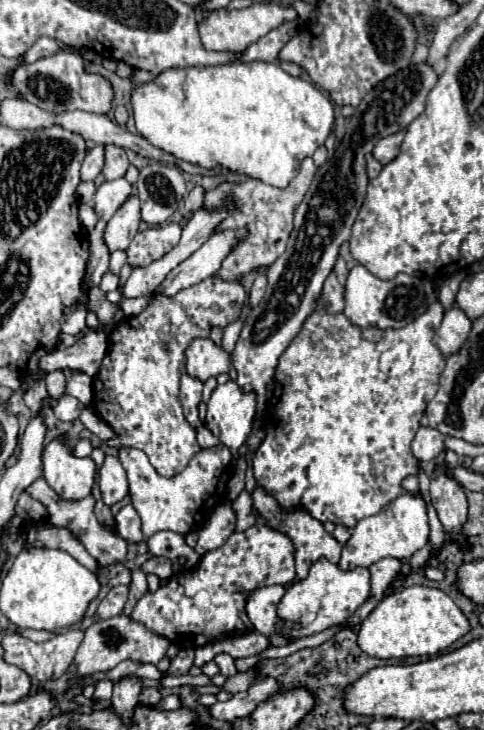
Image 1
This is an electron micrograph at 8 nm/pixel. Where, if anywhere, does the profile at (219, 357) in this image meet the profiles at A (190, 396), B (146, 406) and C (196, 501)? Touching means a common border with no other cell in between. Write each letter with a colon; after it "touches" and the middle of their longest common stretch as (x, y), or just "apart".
A: touches (195, 378)
B: touches (187, 347)
C: apart

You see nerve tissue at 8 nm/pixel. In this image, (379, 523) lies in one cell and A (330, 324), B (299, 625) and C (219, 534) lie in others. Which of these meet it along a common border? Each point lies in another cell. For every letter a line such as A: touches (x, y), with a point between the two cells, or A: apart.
A: touches (380, 510)
B: touches (352, 568)
C: apart

